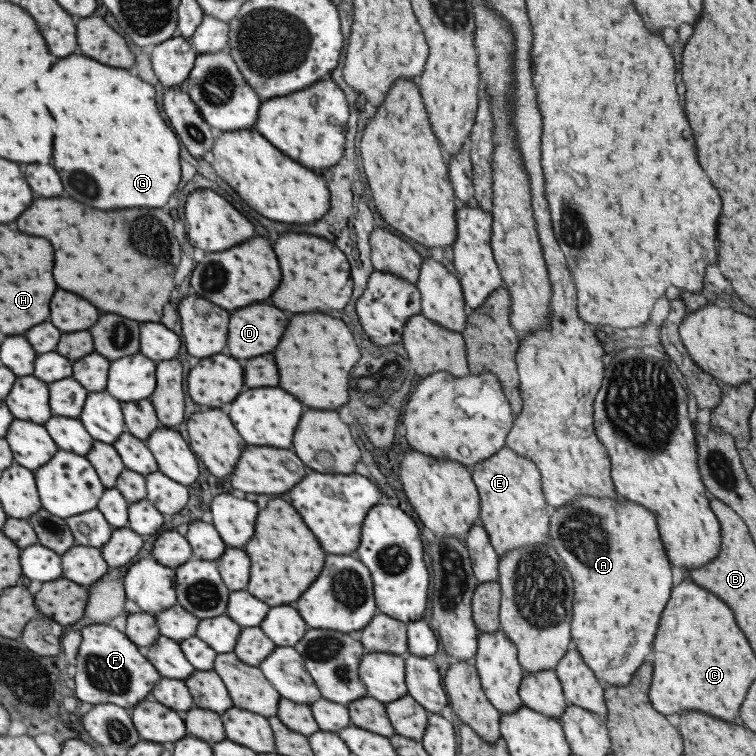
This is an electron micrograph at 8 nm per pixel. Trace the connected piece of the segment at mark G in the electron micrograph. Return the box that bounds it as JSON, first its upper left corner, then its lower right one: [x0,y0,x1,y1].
[43,56,179,210]

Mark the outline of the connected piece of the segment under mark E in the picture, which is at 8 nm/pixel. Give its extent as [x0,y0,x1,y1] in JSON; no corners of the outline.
[470,446,551,558]

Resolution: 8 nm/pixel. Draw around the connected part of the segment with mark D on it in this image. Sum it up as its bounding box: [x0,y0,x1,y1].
[227,304,287,358]

